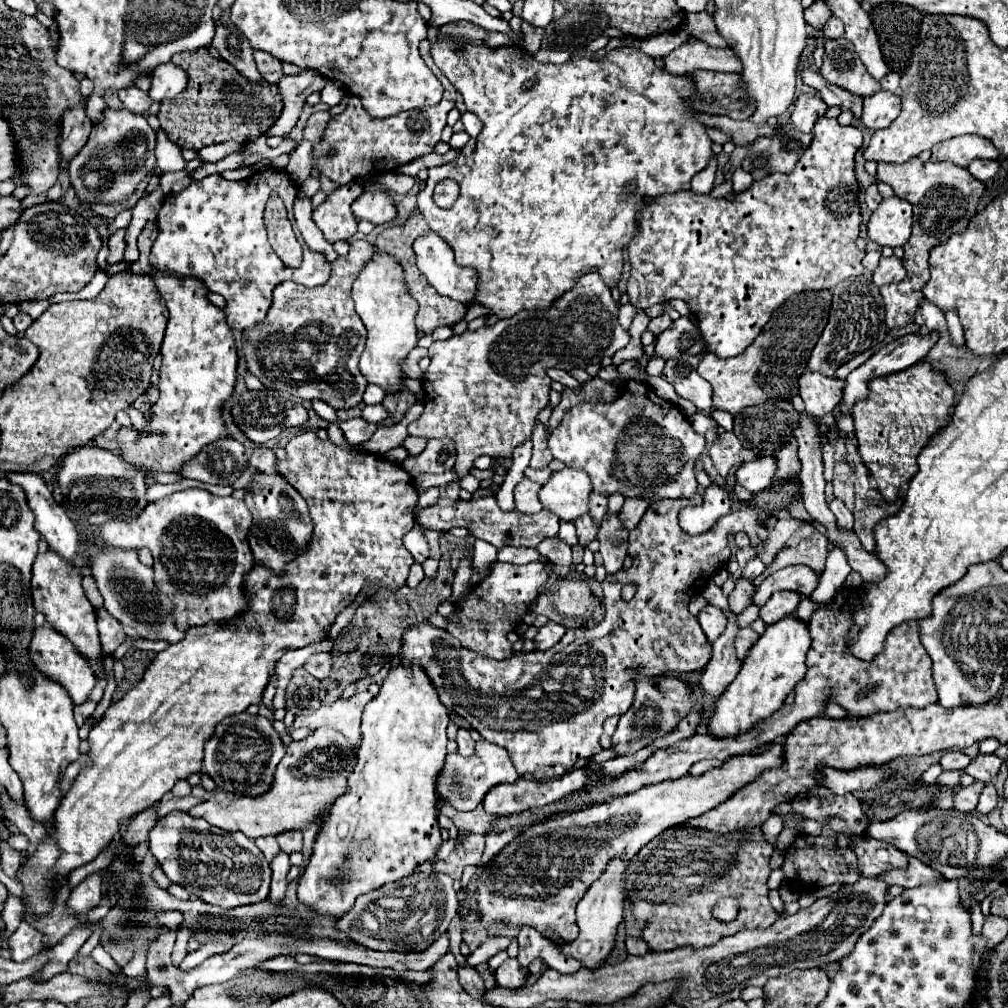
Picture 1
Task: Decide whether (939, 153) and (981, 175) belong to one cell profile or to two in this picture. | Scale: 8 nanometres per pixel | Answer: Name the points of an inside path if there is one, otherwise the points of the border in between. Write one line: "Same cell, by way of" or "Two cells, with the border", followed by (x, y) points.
Two cells, with the border (968, 168), (970, 166), (970, 163), (972, 161), (975, 161), (976, 159), (1000, 160)

